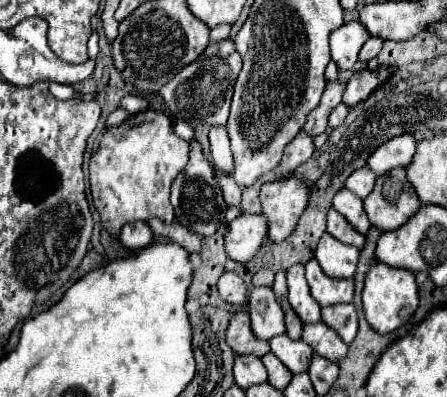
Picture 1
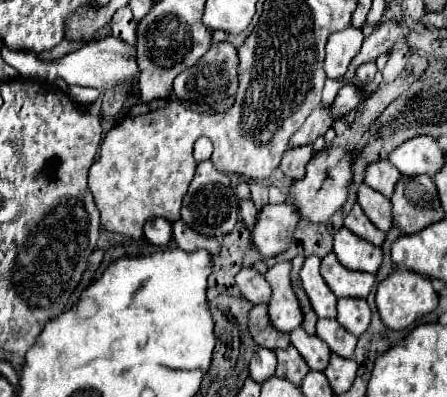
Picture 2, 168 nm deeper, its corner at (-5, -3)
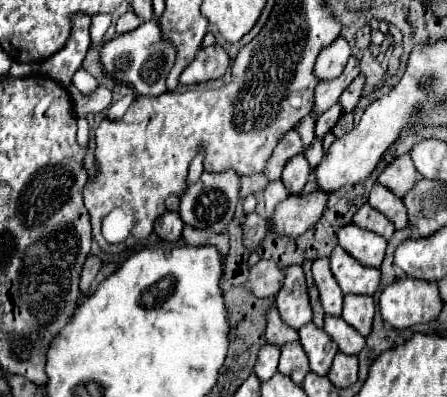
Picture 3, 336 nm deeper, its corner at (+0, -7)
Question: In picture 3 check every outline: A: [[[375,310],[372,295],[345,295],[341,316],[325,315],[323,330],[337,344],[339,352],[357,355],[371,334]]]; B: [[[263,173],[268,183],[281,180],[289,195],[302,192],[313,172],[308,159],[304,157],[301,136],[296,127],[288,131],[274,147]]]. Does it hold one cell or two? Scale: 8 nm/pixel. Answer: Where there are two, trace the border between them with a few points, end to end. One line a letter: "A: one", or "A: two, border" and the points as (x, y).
A: two, border (341, 316), (353, 327), (365, 337)
B: two, border (303, 152), (297, 153), (285, 164), (281, 171), (281, 179)

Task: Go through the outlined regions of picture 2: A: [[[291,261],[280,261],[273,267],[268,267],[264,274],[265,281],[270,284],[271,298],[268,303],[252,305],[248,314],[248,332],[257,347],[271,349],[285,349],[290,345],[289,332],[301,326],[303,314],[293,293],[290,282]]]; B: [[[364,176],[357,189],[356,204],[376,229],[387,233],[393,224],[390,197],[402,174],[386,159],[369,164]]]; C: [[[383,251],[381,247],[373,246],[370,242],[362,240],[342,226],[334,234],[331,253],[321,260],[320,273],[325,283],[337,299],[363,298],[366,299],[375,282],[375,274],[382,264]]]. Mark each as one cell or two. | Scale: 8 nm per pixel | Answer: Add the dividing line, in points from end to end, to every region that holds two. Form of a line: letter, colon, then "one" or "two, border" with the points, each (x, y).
A: two, border (268, 303), (267, 315), (270, 323), (279, 331), (288, 333)
B: two, border (363, 183), (376, 191), (389, 197)
C: two, border (332, 250), (336, 259), (344, 267), (366, 271), (374, 275)

